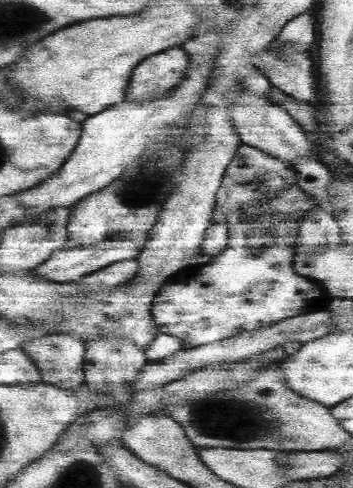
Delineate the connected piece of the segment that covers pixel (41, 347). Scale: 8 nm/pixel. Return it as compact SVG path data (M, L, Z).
M49 334L22 345L23 351L41 369L46 384L63 390L75 390L84 385L84 341L76 335Z

